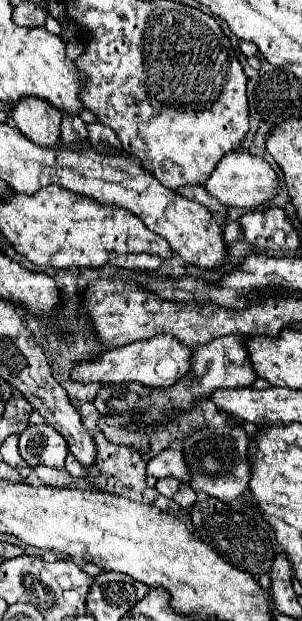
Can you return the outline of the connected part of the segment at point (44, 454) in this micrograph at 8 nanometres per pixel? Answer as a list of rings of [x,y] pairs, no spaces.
[[[48,424],[28,426],[20,434],[20,456],[30,466],[50,466],[62,468],[68,454],[66,440]]]

